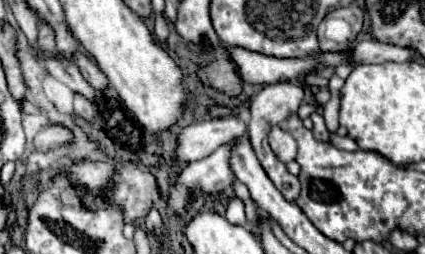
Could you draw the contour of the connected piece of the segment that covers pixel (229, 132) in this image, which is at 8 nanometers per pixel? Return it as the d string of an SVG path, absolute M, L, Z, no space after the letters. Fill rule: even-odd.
M239 116L227 118L211 118L187 126L179 134L179 148L177 158L185 164L193 160L201 160L215 152L219 146L233 142L235 138L247 132L247 124Z

